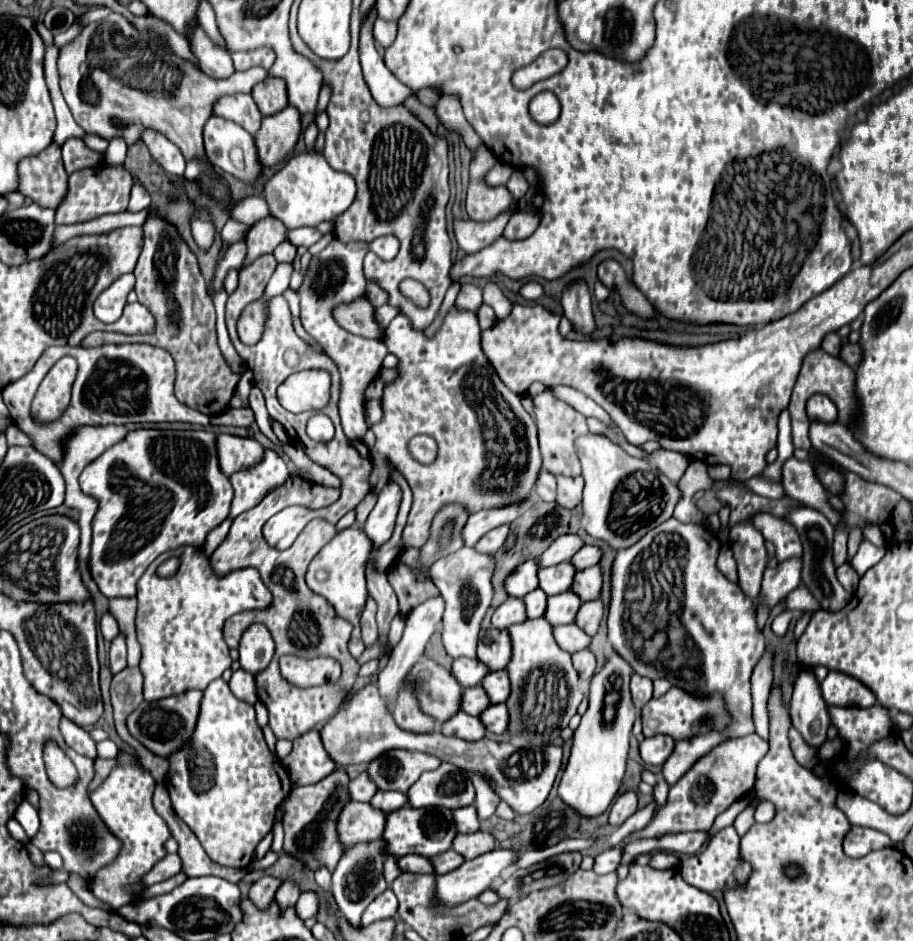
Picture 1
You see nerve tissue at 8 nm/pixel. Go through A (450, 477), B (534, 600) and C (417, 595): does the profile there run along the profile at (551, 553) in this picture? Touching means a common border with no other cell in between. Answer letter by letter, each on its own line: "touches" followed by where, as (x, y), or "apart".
A: apart
B: apart
C: apart

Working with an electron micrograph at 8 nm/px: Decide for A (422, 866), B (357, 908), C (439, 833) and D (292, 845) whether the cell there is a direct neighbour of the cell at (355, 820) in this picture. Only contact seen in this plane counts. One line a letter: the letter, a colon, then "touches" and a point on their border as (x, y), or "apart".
A: apart
B: touches (361, 842)
C: touches (384, 826)
D: touches (336, 826)

